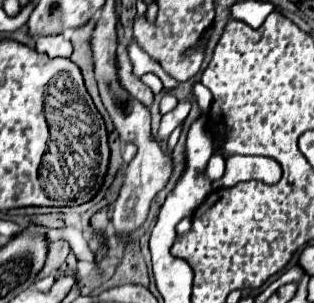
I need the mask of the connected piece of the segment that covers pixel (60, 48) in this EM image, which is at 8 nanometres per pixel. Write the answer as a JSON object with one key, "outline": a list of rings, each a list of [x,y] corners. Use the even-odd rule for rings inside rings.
{"outline":[[[61,33],[59,35],[39,35],[37,45],[41,53],[47,53],[49,57],[69,57],[71,55],[71,41],[67,41]]]}

